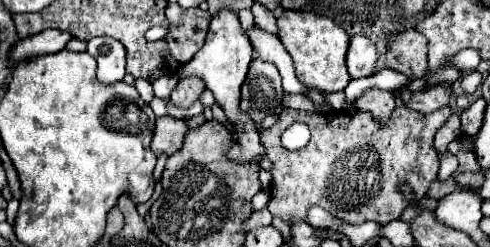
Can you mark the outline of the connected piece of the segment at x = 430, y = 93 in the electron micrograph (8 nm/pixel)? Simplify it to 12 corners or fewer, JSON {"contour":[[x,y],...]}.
{"contour":[[452,83],[412,93],[406,105],[432,113],[448,105]]}

